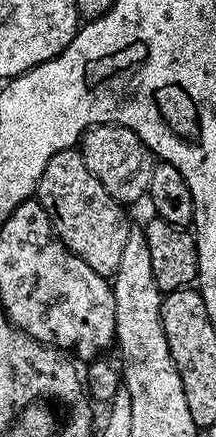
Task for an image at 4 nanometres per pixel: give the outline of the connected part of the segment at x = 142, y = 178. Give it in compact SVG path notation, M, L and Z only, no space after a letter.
M100 123L97 127L90 127L84 135L81 136L79 150L83 161L87 165L87 169L99 181L99 185L103 185L103 189L107 189L107 193L118 203L122 205L130 205L136 199L144 200L146 198L149 186L151 185L151 173L155 166L155 156L143 141L139 141L139 137L135 133L131 133L131 129L120 127L114 123Z

